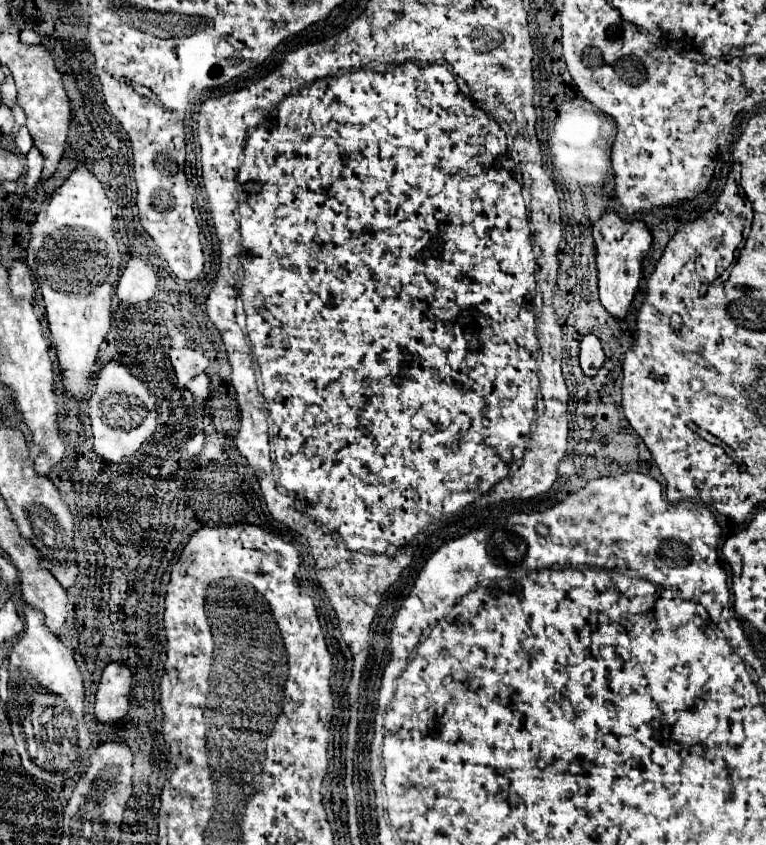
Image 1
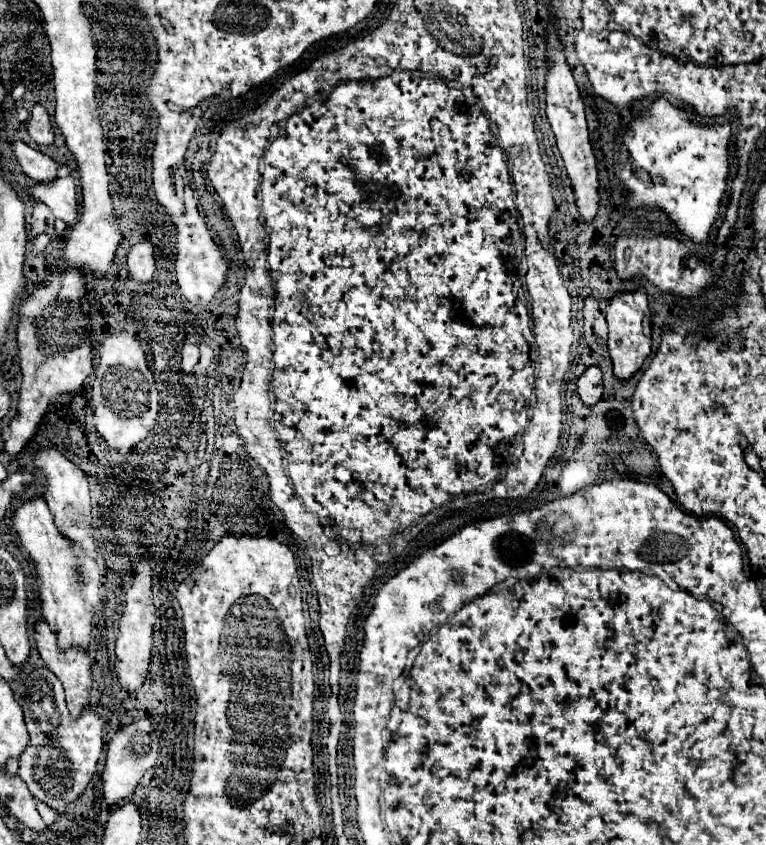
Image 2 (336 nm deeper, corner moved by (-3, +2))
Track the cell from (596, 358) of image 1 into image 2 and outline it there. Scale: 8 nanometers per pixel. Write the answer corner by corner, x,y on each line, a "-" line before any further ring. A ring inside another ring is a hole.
590,367
578,379
578,397
584,405
596,405
602,397
602,371
598,367

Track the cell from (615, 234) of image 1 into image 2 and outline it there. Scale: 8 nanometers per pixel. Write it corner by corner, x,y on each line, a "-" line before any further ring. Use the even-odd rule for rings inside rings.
638,289
634,293
620,293
612,299
612,303
608,305
608,353
612,359
612,367
614,367
614,375
616,379
624,379
628,381
636,371
640,371
642,363
648,359
650,355
650,337
644,335
644,317
648,317
648,299
644,289

